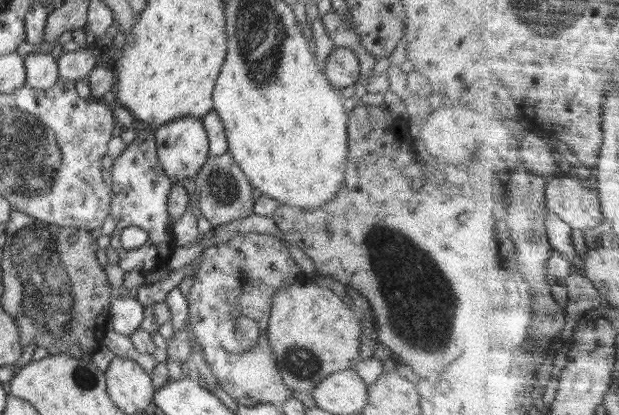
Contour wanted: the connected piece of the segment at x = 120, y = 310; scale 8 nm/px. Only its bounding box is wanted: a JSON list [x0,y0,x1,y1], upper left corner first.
[109,291,145,335]

